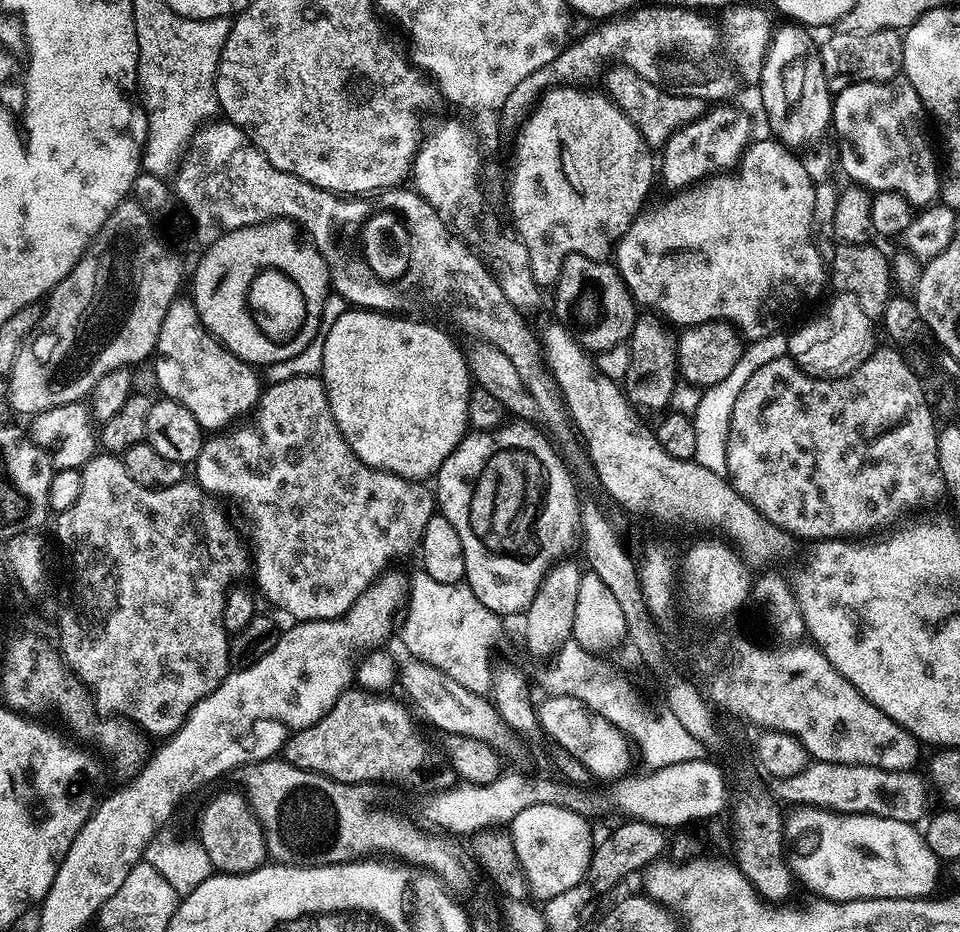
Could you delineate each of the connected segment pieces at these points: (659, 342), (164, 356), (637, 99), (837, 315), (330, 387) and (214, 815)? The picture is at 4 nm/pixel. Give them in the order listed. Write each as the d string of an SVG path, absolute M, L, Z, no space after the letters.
M637 319L632 335L626 341L630 354L630 370L626 370L626 378L622 381L622 387L624 397L633 409L649 408L650 411L659 413L671 405L672 392L678 385L676 340L668 337L657 319L648 319L652 320Z
M177 298L172 303L170 310L166 312L166 318L162 320L162 330L158 330L156 335L156 384L161 388L163 395L169 400L178 402L198 418L201 428L205 430L224 430L231 420L236 420L239 416L244 416L248 411L260 403L262 393L262 383L256 377L257 369L253 365L247 364L217 342L209 332L204 329L204 324L196 312L191 299Z
M617 63L612 67L616 68L610 69L604 76L605 89L603 88L603 91L609 100L613 100L620 107L622 114L626 114L630 122L634 122L638 134L642 134L642 138L653 150L663 149L670 134L699 116L703 116L706 111L706 102L702 98L668 92L654 82L646 82L642 74L638 74L624 64Z
M835 293L828 306L812 320L788 336L788 356L808 376L836 379L845 369L861 364L875 351L874 322L850 294Z
M349 310L343 312L334 322L327 327L324 337L324 350L320 372L324 381L324 389L328 392L328 401L334 414L334 420L338 422L338 428L346 438L346 442L366 462L366 466L380 468L383 472L392 472L395 476L401 476L407 480L427 481L435 477L436 472L450 458L450 454L464 441L469 431L468 423L468 397L472 394L474 380L470 375L469 357L463 352L446 333L424 320L403 320L403 315L377 312L375 310Z
M243 791L220 792L204 808L200 816L198 841L209 854L210 862L217 873L240 876L261 867L268 856L264 831L260 820L252 812Z

